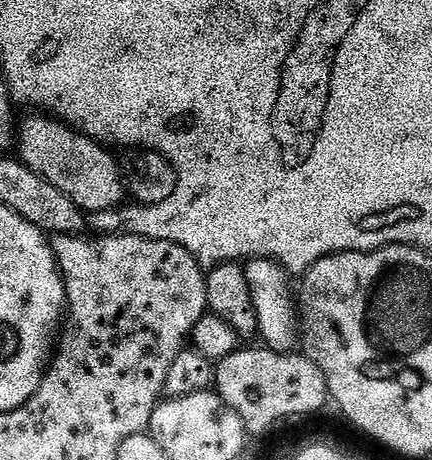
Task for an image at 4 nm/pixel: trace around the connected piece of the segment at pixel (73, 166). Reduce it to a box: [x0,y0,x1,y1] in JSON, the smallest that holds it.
[17,114,125,213]

